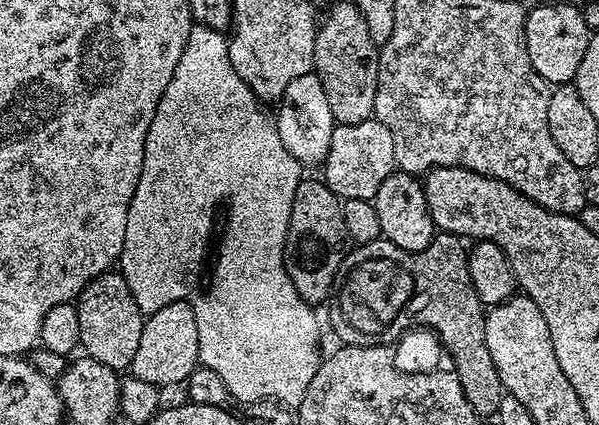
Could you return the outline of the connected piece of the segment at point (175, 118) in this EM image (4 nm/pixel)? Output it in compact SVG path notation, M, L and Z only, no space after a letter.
M191 24L188 43L184 47L184 53L180 55L180 63L176 63L174 78L168 83L168 87L160 95L160 103L156 107L156 115L152 115L152 123L148 127L146 146L144 147L144 159L140 179L136 183L136 191L132 195L132 203L128 211L128 227L124 231L124 247L120 258L120 272L122 278L128 283L128 291L132 291L132 299L136 299L136 307L140 307L143 315L149 315L160 311L166 304L174 301L187 300L191 295L190 284L202 265L202 256L206 253L206 240L210 237L210 228L214 225L214 208L226 200L230 204L230 214L226 217L226 234L222 237L222 246L218 249L218 258L214 261L214 274L210 277L210 286L206 293L198 298L193 298L192 304L196 315L196 323L199 324L199 359L203 366L216 371L224 384L231 392L233 400L238 403L264 401L283 401L283 406L297 407L304 399L304 391L308 391L308 383L312 383L312 375L316 368L318 357L318 317L313 313L311 302L305 301L292 287L292 279L288 279L288 271L284 263L284 251L286 250L286 232L288 231L288 219L292 211L292 203L296 195L296 187L304 179L303 166L297 159L288 153L288 148L281 143L277 131L277 123L273 116L266 114L267 106L258 100L236 75L236 67L232 67L228 55L228 37L223 30L213 29L207 25Z

